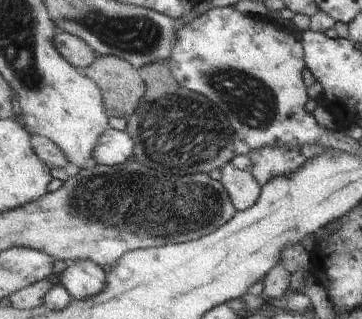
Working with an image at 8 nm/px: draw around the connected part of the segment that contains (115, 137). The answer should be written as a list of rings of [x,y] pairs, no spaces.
[[[123,130],[105,131],[97,141],[91,163],[97,165],[120,165],[127,162],[135,150],[136,142]]]

